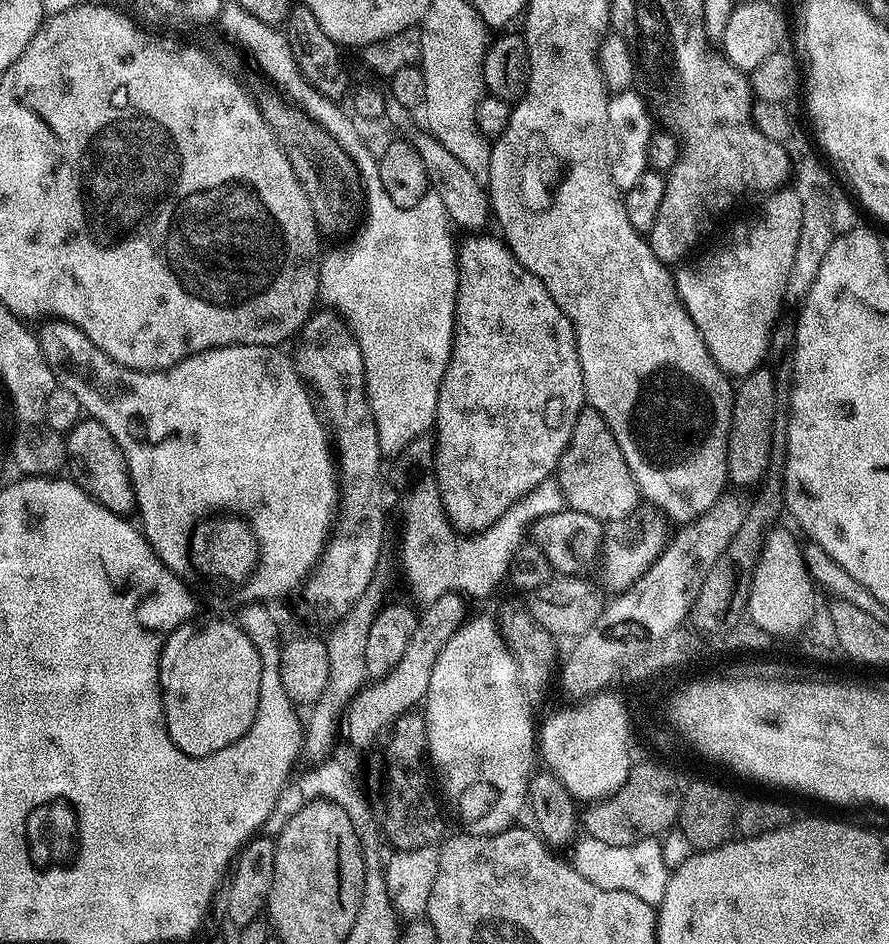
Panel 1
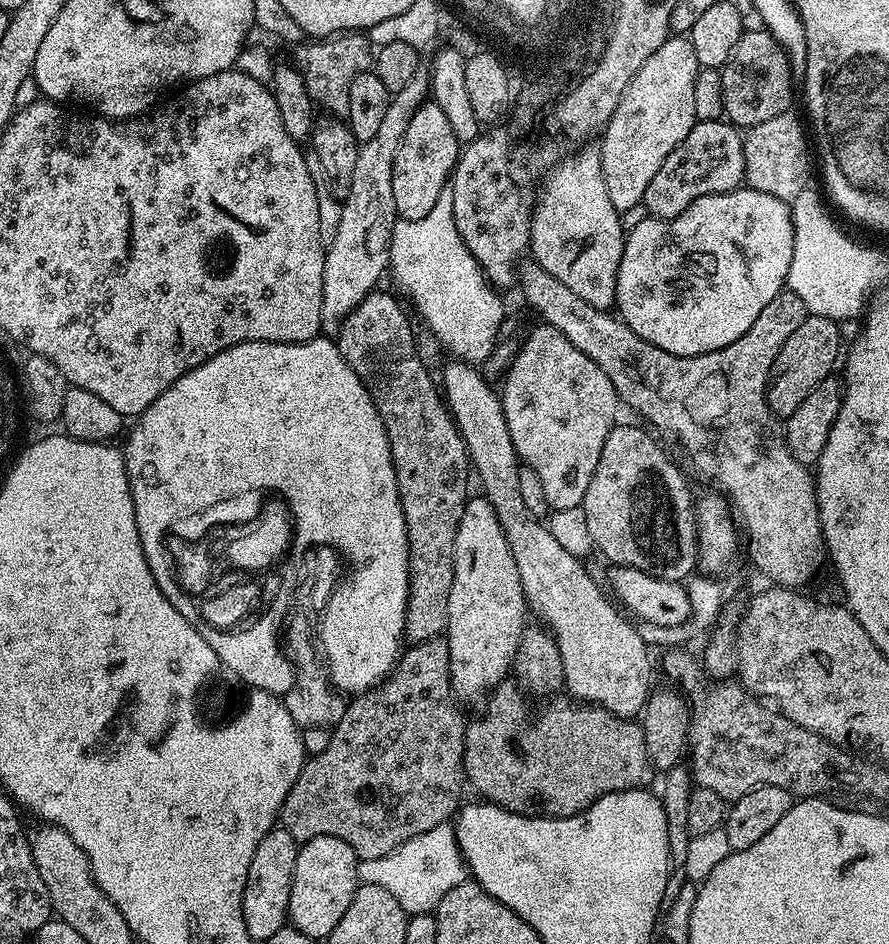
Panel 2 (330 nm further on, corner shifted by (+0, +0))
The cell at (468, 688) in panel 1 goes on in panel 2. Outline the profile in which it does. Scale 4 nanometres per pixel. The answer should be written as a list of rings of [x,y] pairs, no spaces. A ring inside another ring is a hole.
[[[482,494],[473,495],[462,510],[462,522],[458,526],[458,538],[456,539],[456,557],[454,558],[454,586],[450,586],[450,606],[448,607],[448,626],[446,629],[446,639],[450,650],[450,678],[452,679],[452,691],[461,701],[476,700],[487,697],[492,689],[497,688],[509,675],[512,659],[516,657],[517,650],[520,649],[520,639],[526,627],[526,605],[524,602],[524,591],[522,582],[518,574],[518,566],[514,566],[514,554],[506,542],[506,534],[502,534],[502,526],[498,526],[498,514],[494,514],[494,506]]]

